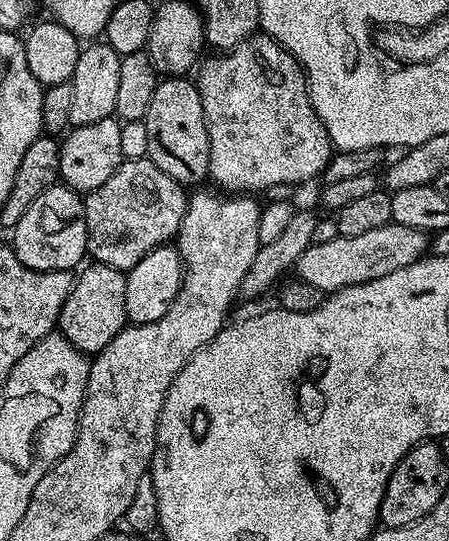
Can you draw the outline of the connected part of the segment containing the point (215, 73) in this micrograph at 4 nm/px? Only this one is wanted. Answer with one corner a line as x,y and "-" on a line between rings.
253,32
218,54
221,54
218,58
206,57
195,70
195,89
203,108
209,141
208,177
211,182
213,178
215,185
234,190
234,195
249,196
254,193
252,190
297,186
300,182
311,181
316,174
317,177
324,175
335,147
311,104
309,80
297,57
264,32

